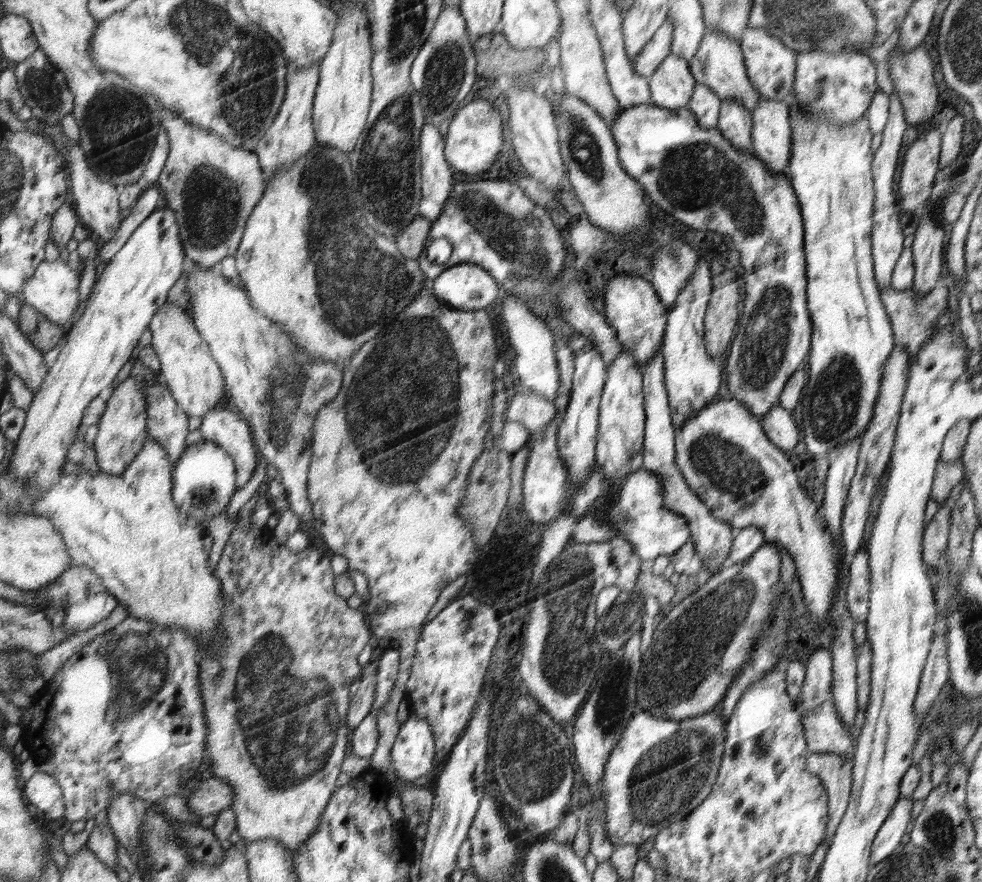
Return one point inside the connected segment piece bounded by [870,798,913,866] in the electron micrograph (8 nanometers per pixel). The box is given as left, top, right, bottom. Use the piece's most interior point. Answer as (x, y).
(889, 836)

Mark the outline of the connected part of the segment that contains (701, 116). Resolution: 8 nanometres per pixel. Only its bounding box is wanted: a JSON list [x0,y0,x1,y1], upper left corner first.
[687,83,722,129]

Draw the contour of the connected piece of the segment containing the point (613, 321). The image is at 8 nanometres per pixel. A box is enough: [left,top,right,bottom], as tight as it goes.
[604,272,668,366]

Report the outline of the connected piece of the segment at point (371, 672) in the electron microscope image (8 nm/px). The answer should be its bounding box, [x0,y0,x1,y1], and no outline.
[347,660,377,730]

